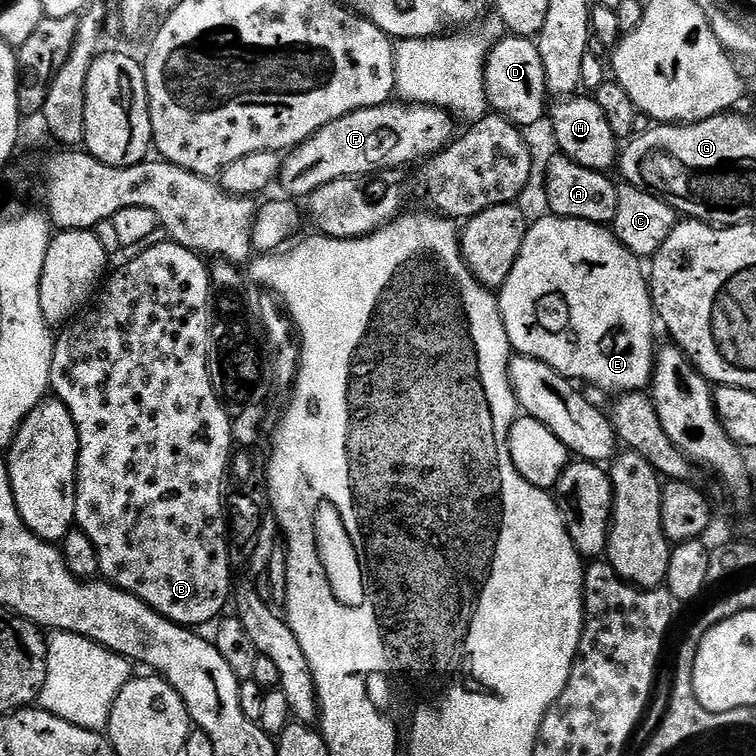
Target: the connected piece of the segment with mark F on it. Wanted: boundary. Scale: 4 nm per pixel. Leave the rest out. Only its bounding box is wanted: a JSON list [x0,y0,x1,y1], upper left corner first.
[279,102,455,198]

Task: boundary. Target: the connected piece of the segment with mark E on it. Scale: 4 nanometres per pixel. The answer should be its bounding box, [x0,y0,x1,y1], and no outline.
[498,214,658,394]

